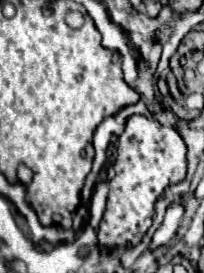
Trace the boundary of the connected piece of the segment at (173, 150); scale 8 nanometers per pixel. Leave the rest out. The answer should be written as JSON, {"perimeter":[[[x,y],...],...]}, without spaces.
{"perimeter":[[[132,115],[116,146],[116,177],[110,181],[108,205],[98,229],[98,245],[114,251],[140,243],[152,225],[154,203],[168,185],[184,181],[186,167],[186,145],[174,127],[162,125],[156,119]]]}

